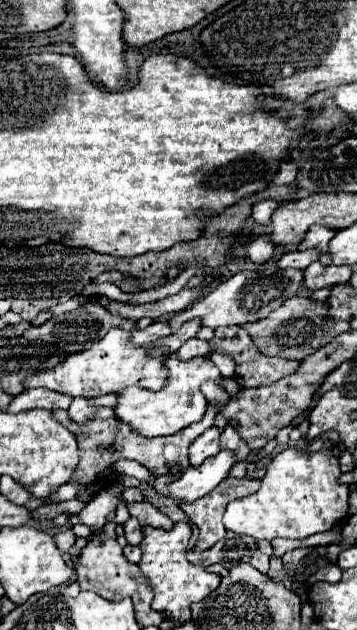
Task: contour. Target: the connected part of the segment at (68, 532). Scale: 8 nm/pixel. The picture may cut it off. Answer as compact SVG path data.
M66 528L62 532L56 534L56 544L62 552L68 552L72 548L72 544L76 542L76 536L74 536L74 530L72 528Z

